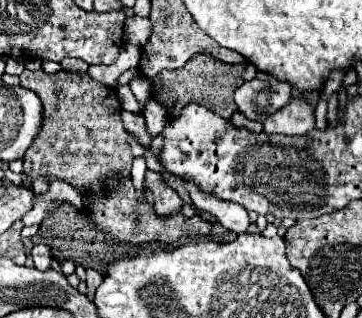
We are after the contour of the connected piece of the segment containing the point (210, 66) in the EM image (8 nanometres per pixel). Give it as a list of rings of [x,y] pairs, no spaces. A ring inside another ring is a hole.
[[[198,54],[198,56],[190,58],[186,62],[186,66],[180,68],[180,70],[160,72],[152,80],[152,84],[154,84],[152,98],[164,106],[164,110],[166,110],[166,114],[170,118],[178,116],[186,104],[198,102],[198,104],[210,108],[214,114],[220,114],[226,120],[230,120],[230,116],[238,110],[238,106],[234,104],[232,96],[234,96],[236,88],[240,88],[242,82],[244,82],[244,70],[246,70],[246,66],[248,66],[246,62],[242,62],[242,64],[224,64],[224,62],[214,60],[212,56]]]

